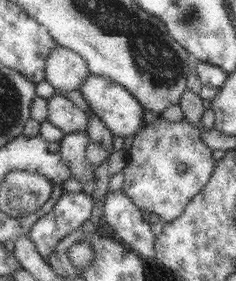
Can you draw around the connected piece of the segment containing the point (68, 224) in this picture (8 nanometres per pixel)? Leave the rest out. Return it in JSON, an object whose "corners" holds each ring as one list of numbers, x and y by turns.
{"corners":[[81,192,66,193,49,214,40,218,32,228,31,238,38,252,44,258,50,258,60,242,82,229,82,224,92,218,94,198]]}

